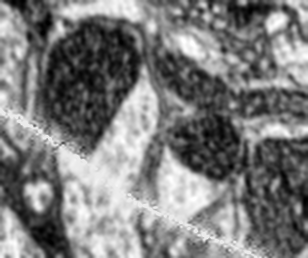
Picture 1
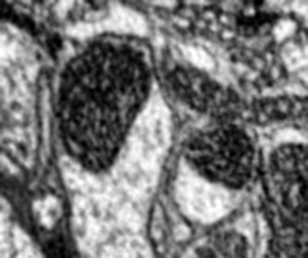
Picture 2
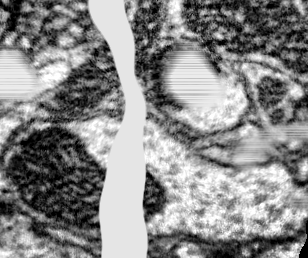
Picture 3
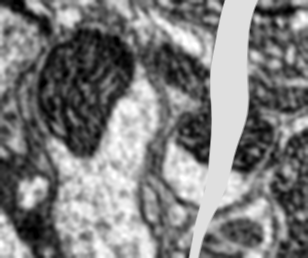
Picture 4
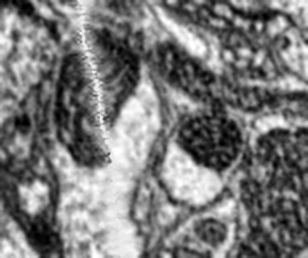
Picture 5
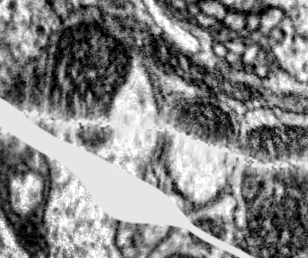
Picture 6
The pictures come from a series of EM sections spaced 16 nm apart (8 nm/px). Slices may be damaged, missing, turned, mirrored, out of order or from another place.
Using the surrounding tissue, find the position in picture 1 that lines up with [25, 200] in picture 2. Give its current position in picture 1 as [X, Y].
[17, 184]

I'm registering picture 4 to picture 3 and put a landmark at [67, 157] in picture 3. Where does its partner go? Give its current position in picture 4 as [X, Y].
[106, 82]

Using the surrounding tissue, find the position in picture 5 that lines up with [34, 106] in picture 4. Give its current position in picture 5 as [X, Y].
[49, 114]

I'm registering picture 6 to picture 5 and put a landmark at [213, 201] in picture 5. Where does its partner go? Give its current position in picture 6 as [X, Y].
[213, 200]

